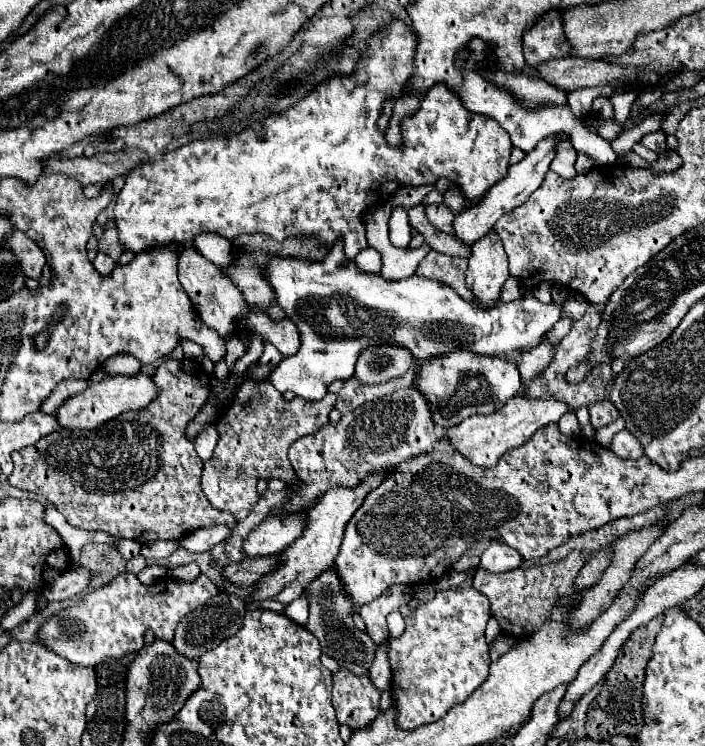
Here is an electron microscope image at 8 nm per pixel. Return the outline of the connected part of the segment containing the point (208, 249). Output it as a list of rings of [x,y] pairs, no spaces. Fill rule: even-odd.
[[[201,234],[193,242],[195,242],[195,248],[219,268],[225,268],[225,264],[231,264],[233,260],[231,240],[225,240],[223,236],[217,236],[217,234]]]

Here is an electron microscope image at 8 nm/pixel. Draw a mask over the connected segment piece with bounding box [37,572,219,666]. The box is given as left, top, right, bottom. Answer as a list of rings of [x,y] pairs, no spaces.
[[[121,572],[109,584],[105,584],[105,586],[93,590],[91,594],[87,594],[79,604],[63,608],[57,616],[49,616],[45,620],[45,624],[37,630],[37,642],[41,642],[47,650],[57,652],[59,656],[67,658],[73,664],[97,666],[107,658],[123,658],[129,652],[137,652],[145,644],[143,636],[145,636],[147,630],[153,630],[157,638],[169,642],[173,638],[175,626],[179,624],[181,616],[185,616],[185,614],[193,612],[195,608],[203,606],[215,594],[219,594],[217,586],[203,574],[200,574],[192,582],[161,578],[147,586],[147,584],[141,584],[133,572]]]

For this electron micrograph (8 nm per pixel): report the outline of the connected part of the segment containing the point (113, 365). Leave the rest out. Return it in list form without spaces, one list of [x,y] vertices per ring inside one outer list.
[[[113,356],[101,366],[101,370],[107,376],[135,376],[141,370],[141,362],[131,356]]]

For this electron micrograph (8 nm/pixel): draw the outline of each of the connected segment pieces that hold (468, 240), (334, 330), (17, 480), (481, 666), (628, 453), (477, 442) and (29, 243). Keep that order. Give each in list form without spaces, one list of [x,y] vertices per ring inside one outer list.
[[[553,136],[541,140],[535,150],[527,152],[525,158],[519,164],[509,166],[507,176],[497,182],[473,208],[461,212],[455,216],[453,220],[453,236],[463,242],[463,244],[473,244],[473,240],[479,240],[481,236],[485,236],[493,224],[505,214],[509,212],[509,208],[515,208],[517,204],[521,204],[521,200],[525,200],[525,196],[529,196],[529,192],[535,192],[537,186],[541,186],[541,180],[545,178],[545,172],[549,170],[549,164],[553,160]]]
[[[337,240],[331,248],[331,252],[325,256],[323,262],[309,262],[309,260],[293,260],[293,258],[279,258],[279,256],[273,256],[271,258],[271,264],[267,268],[267,278],[269,282],[273,284],[273,290],[275,290],[275,302],[287,312],[287,318],[293,320],[297,324],[297,328],[301,328],[301,348],[295,356],[291,358],[283,358],[269,374],[269,382],[283,394],[287,390],[295,392],[297,396],[305,398],[305,400],[321,400],[325,394],[327,394],[327,386],[333,382],[333,380],[349,380],[353,376],[353,370],[355,370],[355,362],[359,358],[359,352],[361,348],[369,346],[369,344],[381,344],[381,340],[389,340],[393,344],[409,344],[409,348],[413,348],[413,356],[417,360],[423,360],[429,358],[429,356],[437,356],[437,352],[453,352],[453,348],[469,348],[471,352],[477,352],[477,354],[487,354],[487,356],[505,356],[505,354],[511,354],[511,352],[525,352],[525,350],[531,350],[535,346],[539,346],[545,336],[549,334],[549,330],[555,326],[555,322],[561,318],[561,306],[557,304],[543,304],[539,302],[535,296],[523,296],[519,300],[513,300],[513,302],[499,302],[495,304],[493,308],[483,308],[475,302],[467,302],[463,300],[457,292],[429,292],[429,284],[431,282],[437,282],[437,280],[431,280],[431,278],[423,278],[423,276],[409,276],[405,280],[397,280],[397,282],[391,282],[391,280],[385,280],[381,274],[365,274],[365,272],[359,272],[355,262],[353,260],[345,260],[345,254],[343,254],[343,244],[341,240]]]
[[[167,360],[153,374],[153,384],[157,386],[157,396],[151,406],[137,412],[137,418],[113,418],[89,432],[57,428],[37,444],[13,452],[15,470],[9,476],[9,482],[55,504],[71,526],[101,530],[117,538],[131,538],[143,546],[155,540],[179,540],[193,530],[225,524],[223,512],[209,504],[199,486],[201,458],[197,456],[193,442],[185,436],[187,422],[197,416],[199,408],[209,398],[205,374],[179,372],[179,360]]]
[[[461,588],[461,590],[441,590],[437,596],[421,604],[413,614],[405,618],[405,632],[399,638],[389,640],[389,664],[391,664],[391,694],[393,694],[393,708],[397,712],[395,724],[403,730],[413,730],[421,724],[429,724],[445,716],[445,712],[463,702],[485,678],[489,676],[489,646],[485,642],[485,624],[491,618],[489,600],[475,588]]]
[[[621,430],[613,436],[611,440],[611,452],[617,454],[619,458],[627,460],[627,458],[641,458],[643,456],[643,448],[641,448],[641,442],[629,434],[627,430]]]
[[[515,396],[513,400],[509,400],[503,408],[495,410],[493,414],[487,414],[487,416],[475,414],[453,428],[445,428],[443,436],[471,464],[477,464],[479,468],[493,468],[507,450],[525,444],[529,436],[537,432],[537,428],[557,422],[565,412],[573,412],[573,408],[565,408],[565,404],[557,400],[533,400],[525,396]]]
[[[15,230],[9,236],[7,242],[9,242],[9,248],[15,254],[17,264],[23,270],[23,274],[27,278],[35,278],[37,280],[41,276],[43,266],[45,266],[45,254],[39,250],[39,246],[29,236],[25,236],[19,230]]]

